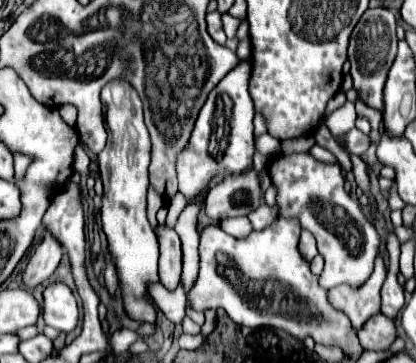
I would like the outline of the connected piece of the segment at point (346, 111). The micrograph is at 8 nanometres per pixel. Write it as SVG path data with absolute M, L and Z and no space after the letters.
M346 101L326 119L326 127L330 129L334 139L342 139L350 129L354 129L354 123L356 123L356 111L352 101Z

